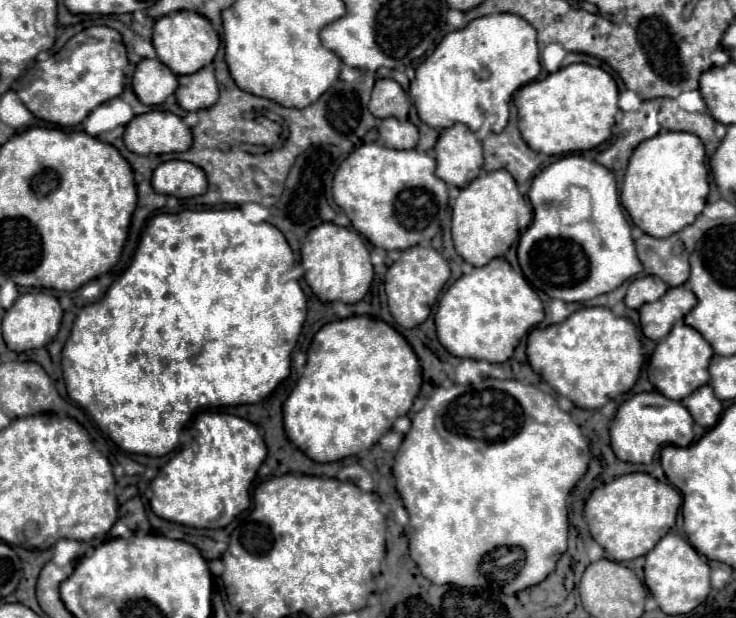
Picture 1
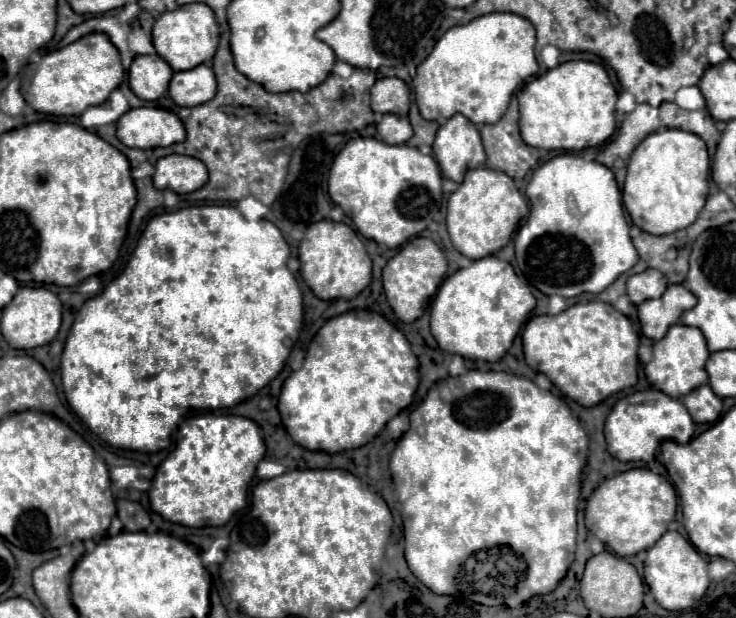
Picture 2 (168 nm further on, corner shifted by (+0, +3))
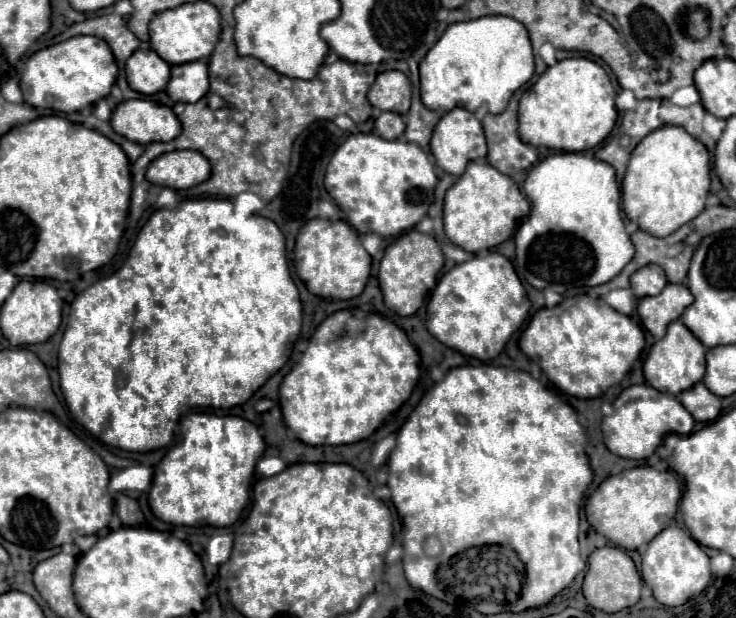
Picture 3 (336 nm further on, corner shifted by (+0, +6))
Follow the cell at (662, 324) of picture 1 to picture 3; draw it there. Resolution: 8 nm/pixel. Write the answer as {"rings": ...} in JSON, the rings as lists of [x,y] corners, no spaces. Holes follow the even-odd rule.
{"rings":[[[668,284],[658,296],[642,298],[638,304],[638,316],[644,328],[654,336],[662,338],[670,322],[678,320],[686,306],[694,302],[694,296],[684,284]]]}

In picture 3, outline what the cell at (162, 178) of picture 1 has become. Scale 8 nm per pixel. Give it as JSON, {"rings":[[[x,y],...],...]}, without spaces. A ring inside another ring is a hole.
{"rings":[[[196,150],[166,152],[150,162],[146,178],[164,188],[184,190],[210,178],[210,162]]]}

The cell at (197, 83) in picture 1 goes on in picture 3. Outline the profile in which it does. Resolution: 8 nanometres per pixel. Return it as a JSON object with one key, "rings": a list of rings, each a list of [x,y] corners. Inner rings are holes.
{"rings":[[[188,62],[172,66],[172,78],[166,86],[166,94],[172,102],[198,102],[208,94],[208,64]]]}

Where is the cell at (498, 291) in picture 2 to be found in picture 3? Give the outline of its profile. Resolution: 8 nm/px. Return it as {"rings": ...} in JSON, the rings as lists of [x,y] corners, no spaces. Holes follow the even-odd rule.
{"rings":[[[486,252],[468,262],[456,264],[440,278],[428,302],[426,326],[428,332],[448,348],[478,360],[492,360],[504,350],[510,336],[524,324],[528,312],[530,300],[514,272],[512,262],[498,252]]]}

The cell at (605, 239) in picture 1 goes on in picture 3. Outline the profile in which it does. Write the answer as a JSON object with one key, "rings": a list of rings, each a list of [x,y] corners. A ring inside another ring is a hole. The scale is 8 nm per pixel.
{"rings":[[[560,152],[538,162],[526,182],[524,194],[532,202],[528,222],[518,228],[516,242],[516,266],[518,274],[538,290],[550,288],[564,294],[566,288],[574,286],[598,286],[612,280],[634,256],[634,246],[624,230],[620,216],[620,190],[616,184],[616,172],[610,164],[590,158],[580,152]]]}

